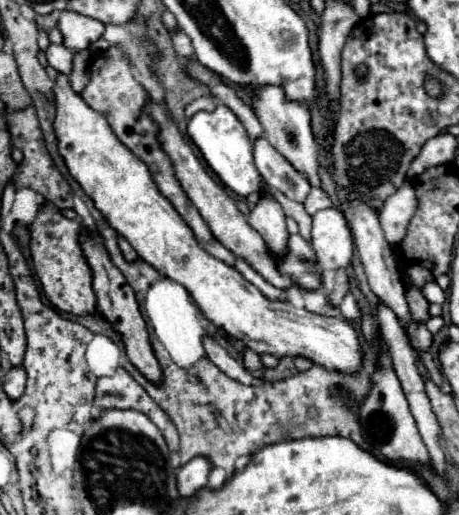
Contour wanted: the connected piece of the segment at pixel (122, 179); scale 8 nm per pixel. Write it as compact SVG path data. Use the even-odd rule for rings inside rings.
M58 73L56 81L54 81L54 105L56 105L54 133L58 139L58 151L64 159L70 175L78 181L78 185L84 189L84 193L94 199L96 209L108 219L108 223L122 237L126 237L126 241L136 249L140 259L150 263L160 275L166 275L178 283L182 283L182 287L186 287L186 291L194 297L196 305L200 307L200 311L204 313L204 317L208 321L212 321L216 327L224 329L226 335L232 335L232 337L244 341L246 347L256 351L258 355L262 355L262 353L272 353L278 357L302 355L302 357L312 359L318 365L324 365L326 369L338 369L338 371L346 371L346 373L352 373L360 367L362 353L360 353L358 337L356 337L356 331L348 323L344 323L342 319L336 319L336 317L316 315L306 309L296 309L288 301L270 303L270 299L266 299L252 283L246 283L246 279L242 279L242 275L238 275L238 271L234 267L230 267L230 265L222 263L220 259L214 259L212 255L202 251L202 247L194 239L194 233L190 231L190 227L176 213L172 203L158 191L146 163L142 159L138 159L116 137L116 133L112 131L112 127L108 125L108 121L102 113L98 113L90 105L86 105L86 101L70 87L70 79L64 73Z

